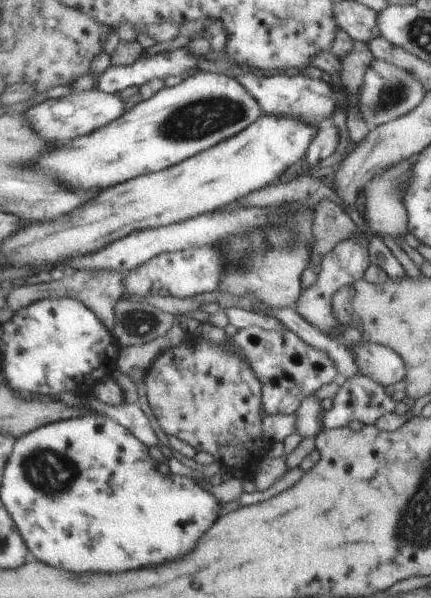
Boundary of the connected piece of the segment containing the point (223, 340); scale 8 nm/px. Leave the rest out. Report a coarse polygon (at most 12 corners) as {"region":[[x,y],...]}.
{"region":[[247,326],[230,337],[195,334],[251,364],[265,415],[292,415],[339,381],[326,352],[285,333]]}

